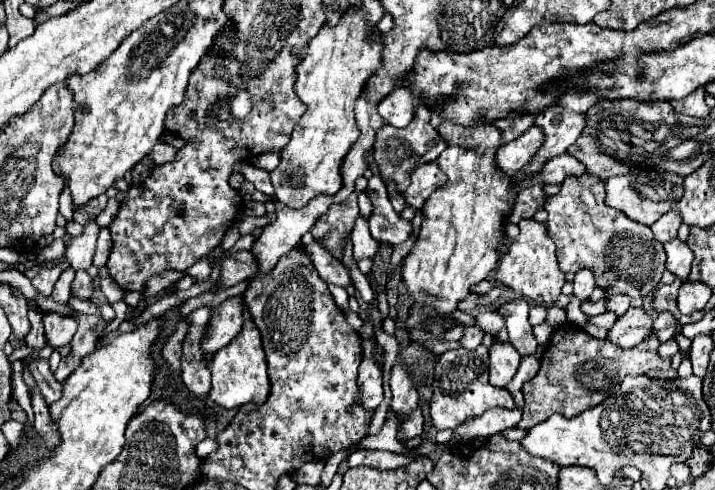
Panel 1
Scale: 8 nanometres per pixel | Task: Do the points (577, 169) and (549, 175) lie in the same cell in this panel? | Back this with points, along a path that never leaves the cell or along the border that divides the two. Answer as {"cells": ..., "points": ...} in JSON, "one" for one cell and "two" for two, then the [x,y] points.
{"cells":"one","points":[[560,163],[554,175]]}

